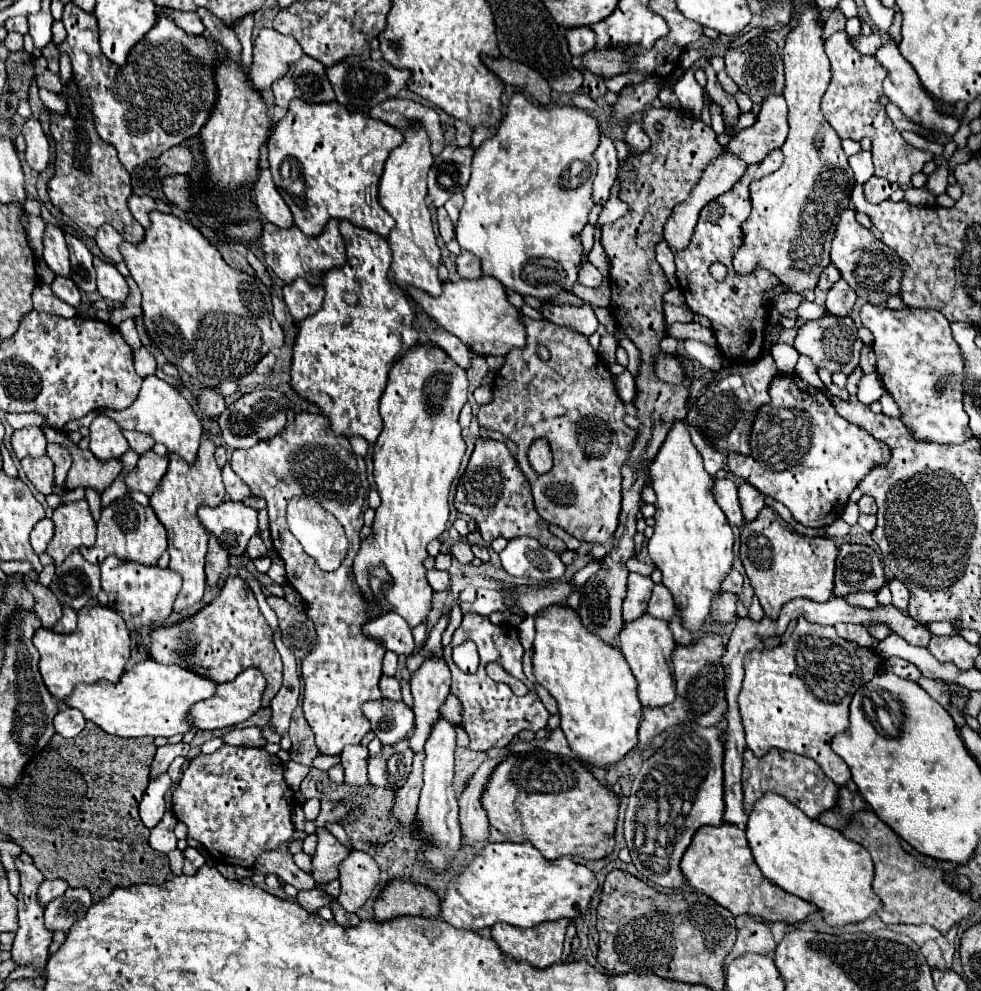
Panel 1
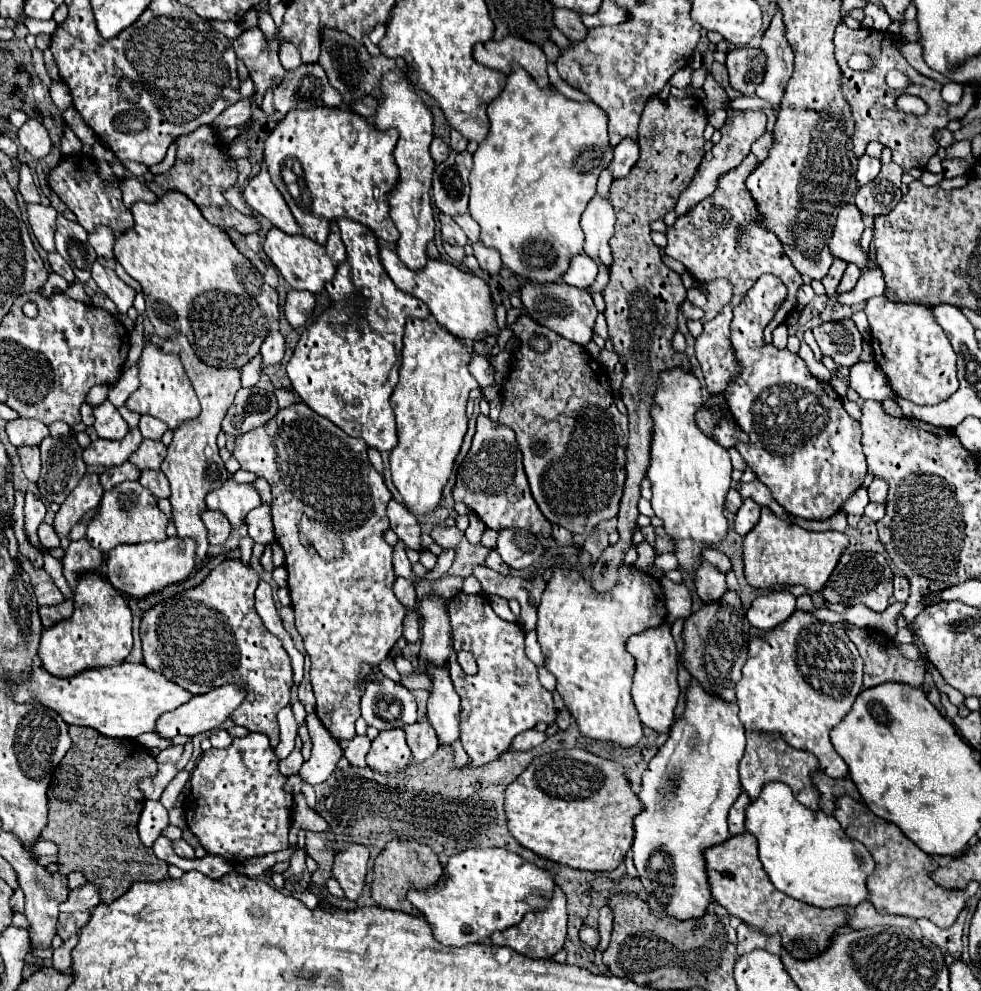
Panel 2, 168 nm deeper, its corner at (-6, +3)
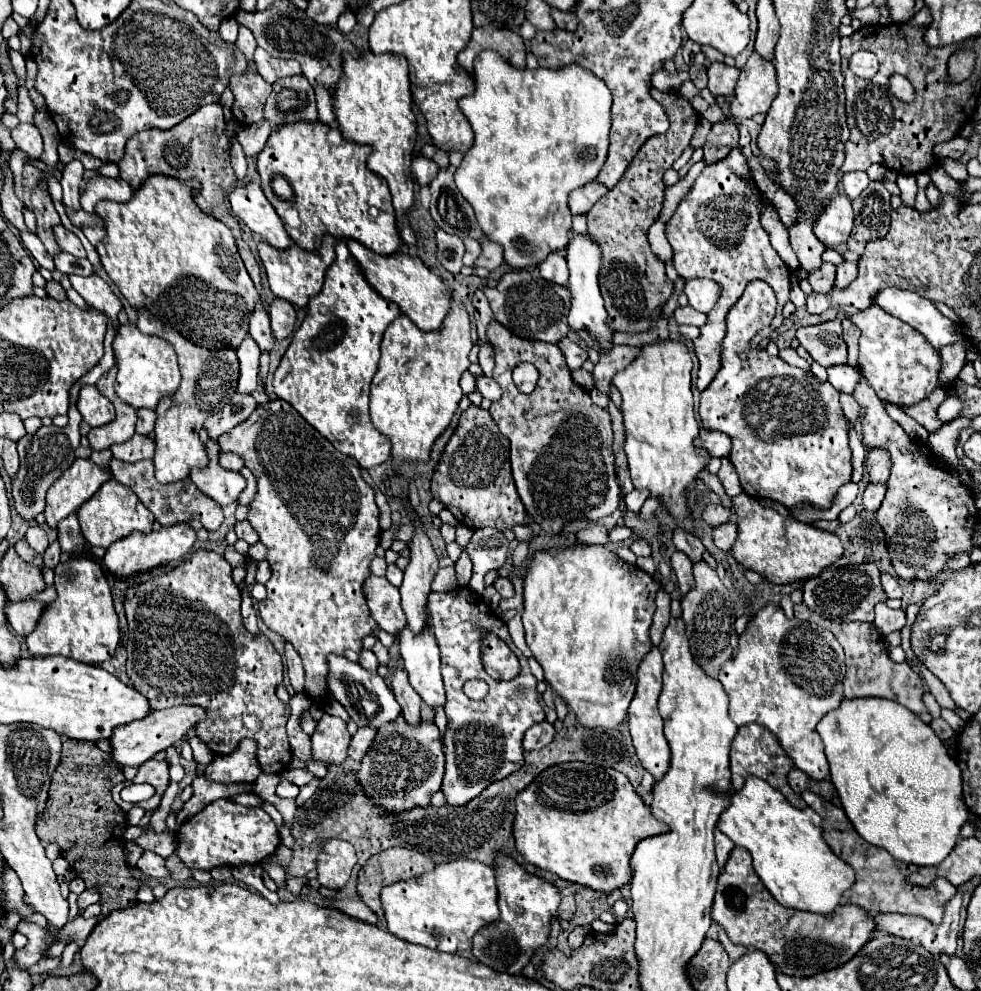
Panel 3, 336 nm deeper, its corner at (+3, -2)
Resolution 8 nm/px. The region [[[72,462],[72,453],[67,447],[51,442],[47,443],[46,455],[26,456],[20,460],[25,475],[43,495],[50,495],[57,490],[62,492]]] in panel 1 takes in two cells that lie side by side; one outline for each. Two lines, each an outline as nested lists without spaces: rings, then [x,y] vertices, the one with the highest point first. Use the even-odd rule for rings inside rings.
[[[47,443],[46,455],[54,462],[55,468],[55,488],[62,492],[68,470],[73,462],[72,453],[64,445],[59,443]]]
[[[47,455],[41,457],[26,456],[25,459],[20,460],[20,464],[37,491],[43,495],[50,495],[50,493],[57,491],[54,462]]]

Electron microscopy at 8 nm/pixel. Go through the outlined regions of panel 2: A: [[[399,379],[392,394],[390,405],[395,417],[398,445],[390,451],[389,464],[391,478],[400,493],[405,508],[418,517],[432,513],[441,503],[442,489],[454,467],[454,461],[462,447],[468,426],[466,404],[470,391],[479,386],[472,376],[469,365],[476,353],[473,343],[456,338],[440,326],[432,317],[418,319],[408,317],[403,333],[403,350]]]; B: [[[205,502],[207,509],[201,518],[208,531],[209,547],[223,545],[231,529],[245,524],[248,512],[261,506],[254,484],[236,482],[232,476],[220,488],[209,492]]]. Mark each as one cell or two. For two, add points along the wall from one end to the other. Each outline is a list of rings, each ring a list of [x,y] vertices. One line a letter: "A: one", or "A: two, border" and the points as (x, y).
A: one
B: two, border (207, 509), (219, 510), (226, 517), (231, 528)

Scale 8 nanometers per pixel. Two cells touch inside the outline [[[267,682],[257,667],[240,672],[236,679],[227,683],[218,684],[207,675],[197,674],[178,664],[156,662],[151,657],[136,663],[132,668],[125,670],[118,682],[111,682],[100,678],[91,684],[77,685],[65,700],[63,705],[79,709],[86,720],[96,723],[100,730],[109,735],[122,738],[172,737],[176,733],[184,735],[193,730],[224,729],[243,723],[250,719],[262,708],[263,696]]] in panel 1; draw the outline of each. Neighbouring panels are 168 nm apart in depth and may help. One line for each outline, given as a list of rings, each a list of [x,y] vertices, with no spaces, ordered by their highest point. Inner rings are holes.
[[[151,657],[136,663],[132,668],[125,670],[118,682],[111,682],[105,678],[100,678],[91,684],[77,685],[65,700],[63,705],[79,709],[86,720],[96,723],[100,730],[106,731],[109,735],[122,738],[148,738],[172,737],[176,733],[184,735],[189,731],[195,730],[192,720],[189,718],[189,712],[193,705],[203,699],[212,697],[218,688],[217,681],[209,678],[207,675],[197,674],[197,672],[188,670],[178,664],[165,664],[156,662]]]
[[[257,667],[240,672],[236,679],[218,685],[216,693],[209,699],[203,699],[194,704],[189,712],[189,718],[195,730],[224,729],[243,723],[262,708],[263,696],[267,682]]]

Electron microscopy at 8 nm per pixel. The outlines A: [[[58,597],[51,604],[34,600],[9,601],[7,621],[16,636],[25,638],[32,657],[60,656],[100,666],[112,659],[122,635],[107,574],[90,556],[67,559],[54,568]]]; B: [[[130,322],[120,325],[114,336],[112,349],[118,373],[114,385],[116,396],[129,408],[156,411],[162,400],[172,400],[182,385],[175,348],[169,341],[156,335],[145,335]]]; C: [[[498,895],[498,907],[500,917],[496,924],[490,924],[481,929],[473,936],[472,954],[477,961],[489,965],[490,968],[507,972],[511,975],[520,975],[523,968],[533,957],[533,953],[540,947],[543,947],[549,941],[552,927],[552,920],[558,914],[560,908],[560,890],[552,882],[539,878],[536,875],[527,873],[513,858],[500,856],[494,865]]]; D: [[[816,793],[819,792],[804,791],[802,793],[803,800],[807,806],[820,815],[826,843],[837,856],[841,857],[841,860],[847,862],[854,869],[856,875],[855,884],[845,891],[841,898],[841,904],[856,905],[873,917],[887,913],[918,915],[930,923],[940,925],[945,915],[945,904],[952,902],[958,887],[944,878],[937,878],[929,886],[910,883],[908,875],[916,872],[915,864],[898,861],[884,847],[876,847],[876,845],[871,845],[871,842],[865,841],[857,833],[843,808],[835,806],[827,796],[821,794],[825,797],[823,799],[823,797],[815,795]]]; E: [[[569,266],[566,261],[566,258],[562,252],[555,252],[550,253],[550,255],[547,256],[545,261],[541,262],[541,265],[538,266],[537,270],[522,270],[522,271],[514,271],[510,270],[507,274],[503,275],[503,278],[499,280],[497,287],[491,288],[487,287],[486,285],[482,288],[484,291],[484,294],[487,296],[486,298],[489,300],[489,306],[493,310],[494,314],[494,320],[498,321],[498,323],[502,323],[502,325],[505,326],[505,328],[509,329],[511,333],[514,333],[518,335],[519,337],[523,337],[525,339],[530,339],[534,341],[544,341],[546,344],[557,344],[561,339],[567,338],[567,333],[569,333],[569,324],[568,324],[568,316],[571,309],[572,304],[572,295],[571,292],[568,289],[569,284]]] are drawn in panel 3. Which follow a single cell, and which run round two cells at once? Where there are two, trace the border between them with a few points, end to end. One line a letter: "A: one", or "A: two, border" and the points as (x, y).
A: two, border (47, 604), (36, 625), (26, 638)
B: one
C: one
D: one
E: two, border (537, 269), (538, 273), (547, 280), (567, 287)

